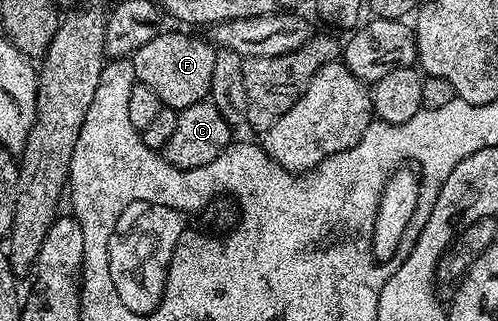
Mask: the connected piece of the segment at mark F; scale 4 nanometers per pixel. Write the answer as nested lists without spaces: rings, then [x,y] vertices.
[[[169,29],[156,35],[154,41],[146,41],[142,49],[130,56],[130,71],[135,82],[154,89],[161,104],[174,108],[178,113],[190,105],[205,102],[210,95],[210,77],[214,77],[217,48],[207,38],[204,39]]]

